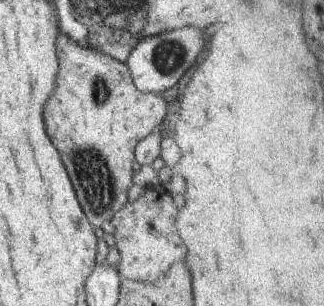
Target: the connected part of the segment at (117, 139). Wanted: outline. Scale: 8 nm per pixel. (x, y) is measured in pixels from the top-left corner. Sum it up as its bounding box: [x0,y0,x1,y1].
[44,35,168,227]

